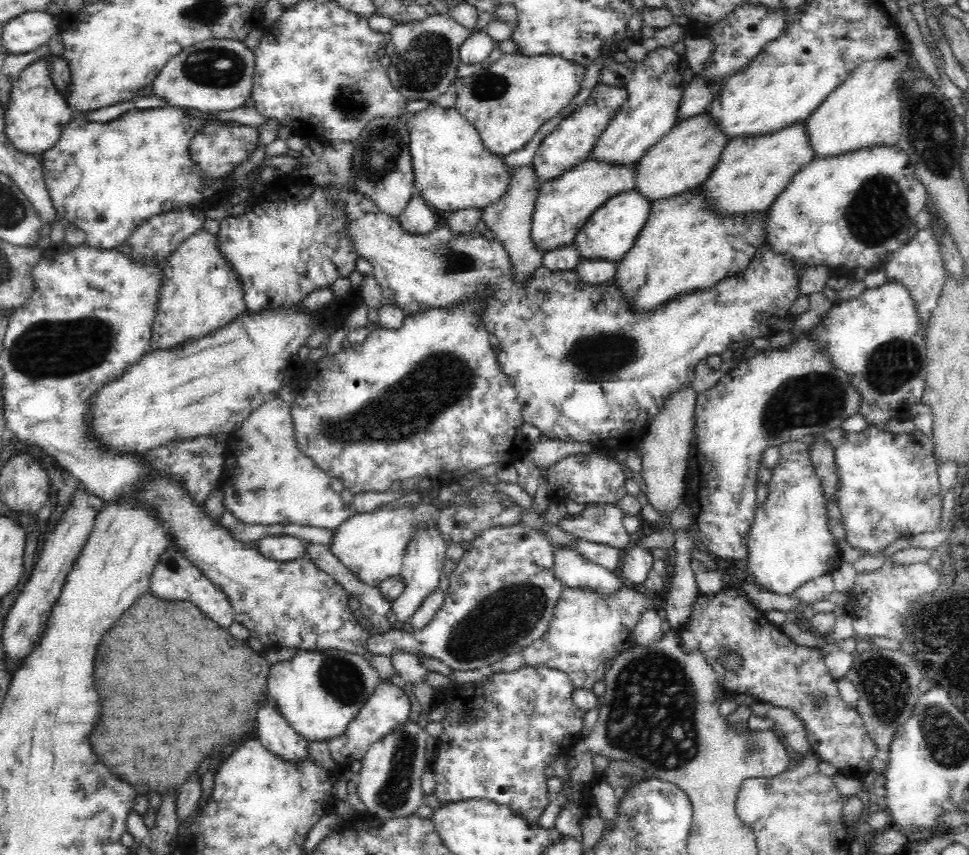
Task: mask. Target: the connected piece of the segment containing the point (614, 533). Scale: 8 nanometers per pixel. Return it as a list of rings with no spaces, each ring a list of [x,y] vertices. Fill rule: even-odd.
[[[616,504],[586,505],[580,514],[564,515],[556,526],[574,534],[576,539],[586,539],[596,544],[625,550],[630,544],[630,534],[622,526],[624,511]]]

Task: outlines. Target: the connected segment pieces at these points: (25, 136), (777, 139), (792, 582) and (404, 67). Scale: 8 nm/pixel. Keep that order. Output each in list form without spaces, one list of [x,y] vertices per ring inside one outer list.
[[[38,59],[26,66],[12,83],[3,112],[3,133],[10,146],[23,155],[40,155],[56,144],[63,128],[73,119],[65,97],[50,82],[45,62]]]
[[[803,122],[782,128],[774,134],[729,139],[713,170],[694,191],[703,200],[707,210],[720,219],[763,212],[790,184],[792,177],[813,160]]]
[[[802,440],[788,442],[779,446],[780,458],[778,466],[772,470],[767,483],[768,496],[764,506],[758,506],[756,517],[747,536],[746,572],[747,578],[754,578],[758,586],[779,595],[794,594],[811,578],[828,574],[834,564],[830,564],[837,552],[833,547],[833,538],[826,525],[826,509],[823,505],[823,490],[815,473],[810,458],[810,444]]]
[[[433,11],[419,21],[395,23],[390,32],[394,53],[390,55],[391,62],[387,67],[394,88],[408,99],[435,101],[457,79],[460,47],[482,28],[483,24],[474,29],[468,28],[458,23],[453,16],[440,16]]]

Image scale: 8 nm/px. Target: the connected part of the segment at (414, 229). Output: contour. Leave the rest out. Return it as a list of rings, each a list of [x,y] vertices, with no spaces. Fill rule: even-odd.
[[[420,195],[410,197],[398,219],[406,231],[418,234],[432,230],[436,220],[432,208]]]

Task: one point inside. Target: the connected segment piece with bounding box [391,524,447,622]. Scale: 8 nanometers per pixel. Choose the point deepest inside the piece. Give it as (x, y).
(423, 562)

